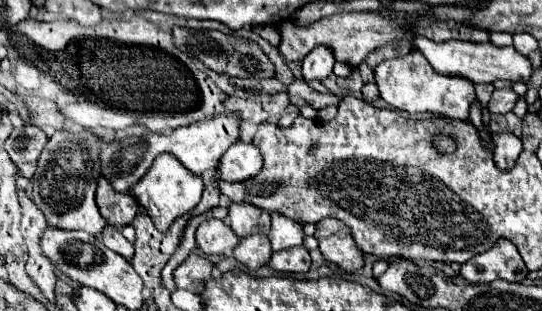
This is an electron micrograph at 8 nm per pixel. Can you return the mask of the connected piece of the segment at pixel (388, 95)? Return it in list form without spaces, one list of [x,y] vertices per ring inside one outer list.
[[[417,49],[401,57],[381,61],[375,67],[375,83],[381,91],[381,97],[391,107],[399,111],[409,111],[409,113],[433,113],[443,119],[469,121],[469,107],[477,99],[475,85],[469,79],[437,73]]]

